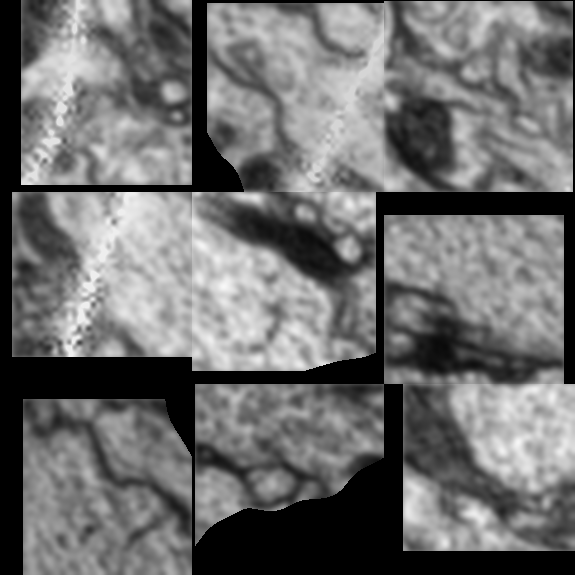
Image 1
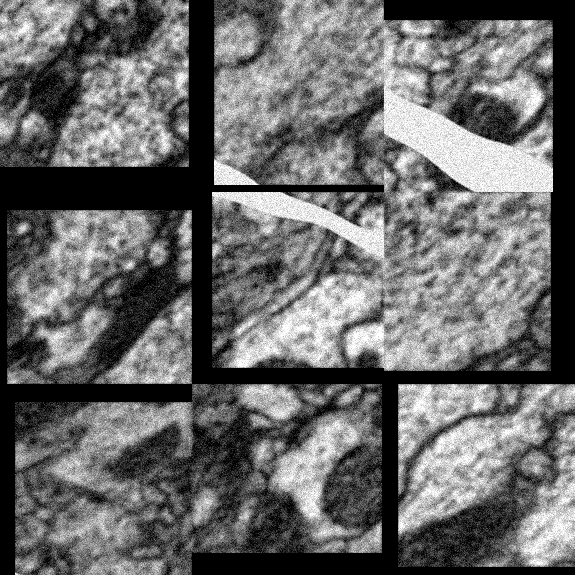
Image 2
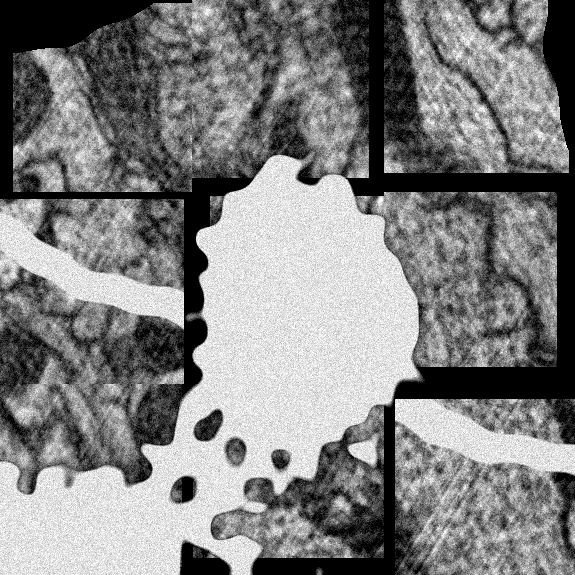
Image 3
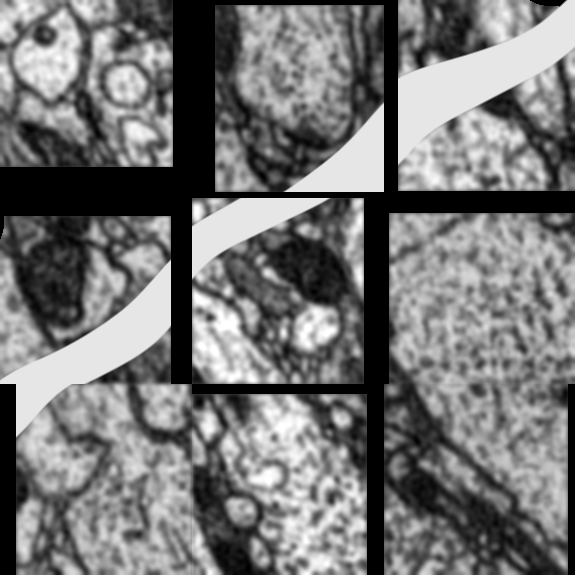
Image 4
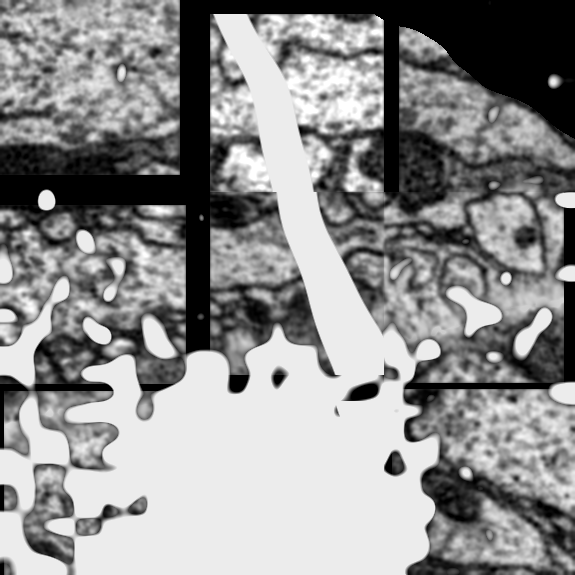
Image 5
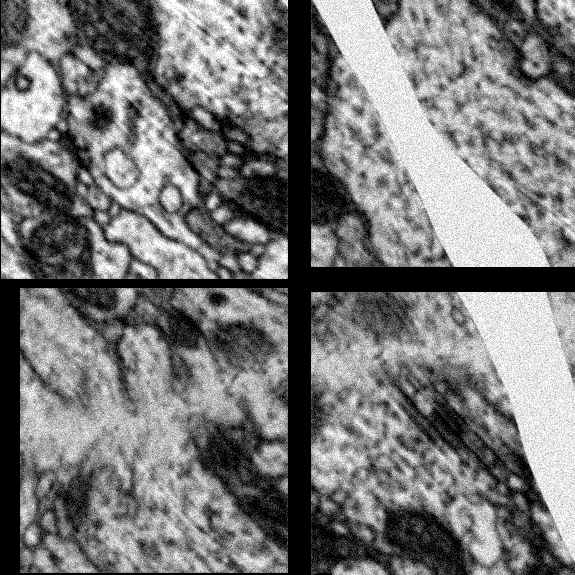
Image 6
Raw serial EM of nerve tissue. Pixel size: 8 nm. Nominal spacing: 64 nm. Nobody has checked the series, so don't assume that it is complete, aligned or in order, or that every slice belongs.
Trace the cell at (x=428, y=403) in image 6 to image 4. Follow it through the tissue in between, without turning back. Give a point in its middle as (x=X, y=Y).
(x=399, y=466)

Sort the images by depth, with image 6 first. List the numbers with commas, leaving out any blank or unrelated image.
6, 4, 5, 1, 3, 2

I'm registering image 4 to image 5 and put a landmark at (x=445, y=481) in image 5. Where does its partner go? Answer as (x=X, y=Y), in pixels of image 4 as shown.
(x=365, y=66)

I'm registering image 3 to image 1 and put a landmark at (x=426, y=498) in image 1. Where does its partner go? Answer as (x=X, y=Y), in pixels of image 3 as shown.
(x=103, y=150)

